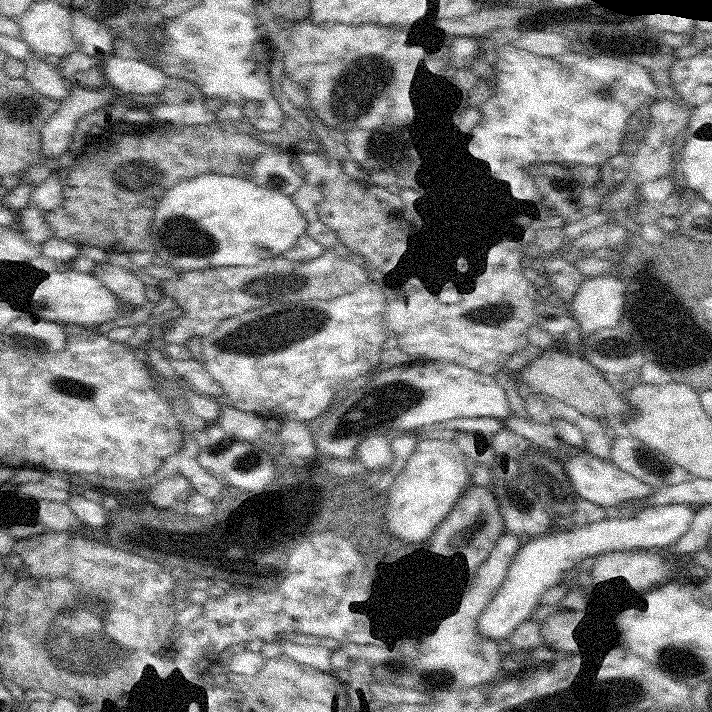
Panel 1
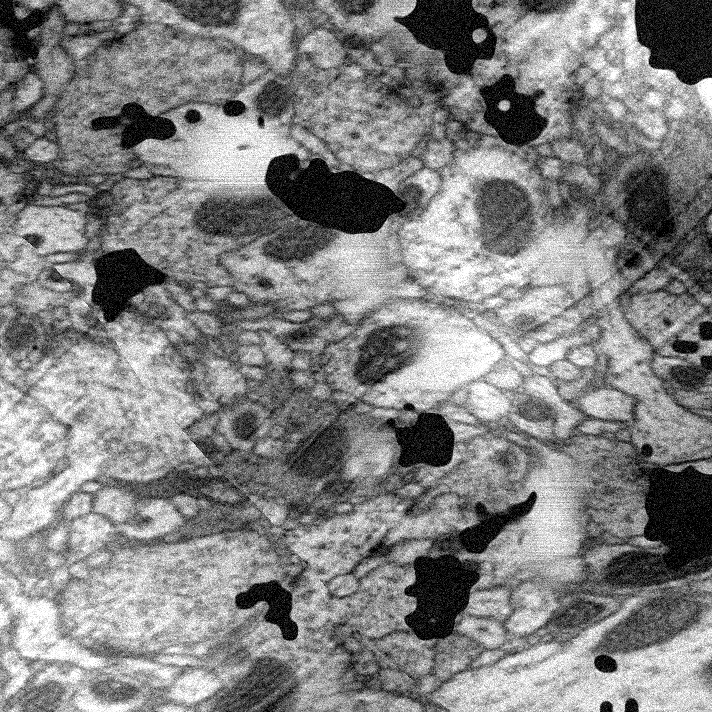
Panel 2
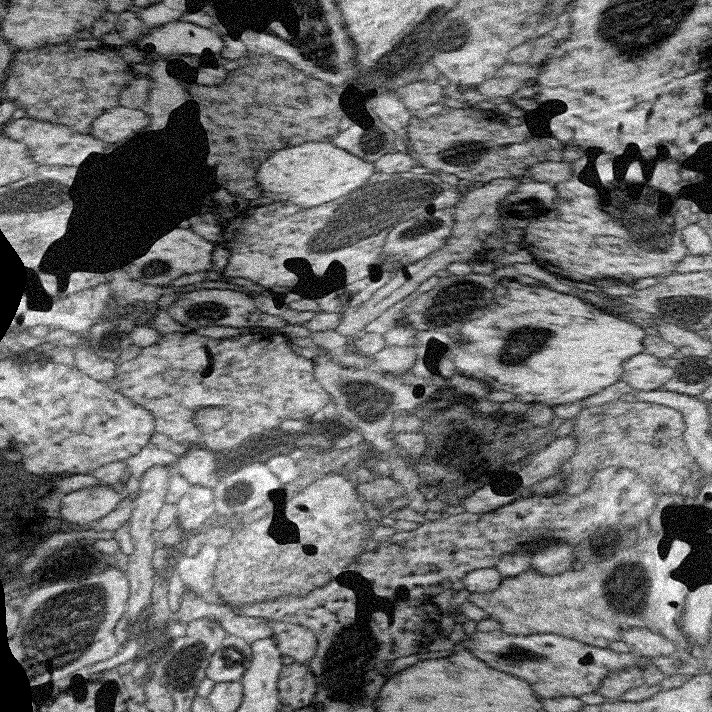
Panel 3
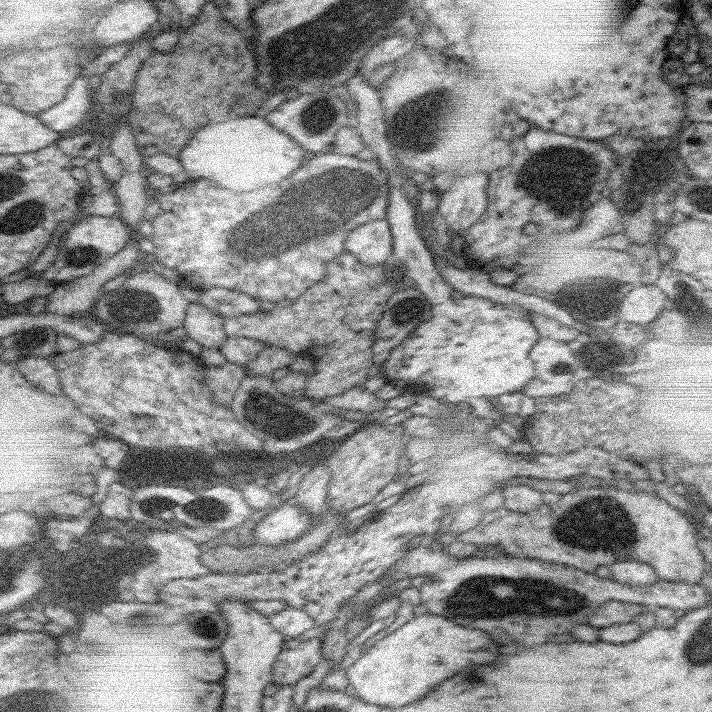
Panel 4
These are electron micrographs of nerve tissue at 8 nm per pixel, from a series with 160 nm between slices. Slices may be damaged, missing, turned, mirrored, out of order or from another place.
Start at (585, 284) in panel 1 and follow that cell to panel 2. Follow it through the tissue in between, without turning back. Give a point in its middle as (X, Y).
(668, 435)

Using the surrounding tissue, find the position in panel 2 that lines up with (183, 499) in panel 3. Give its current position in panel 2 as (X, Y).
(78, 524)

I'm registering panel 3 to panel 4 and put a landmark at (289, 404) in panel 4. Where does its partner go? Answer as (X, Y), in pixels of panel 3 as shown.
(362, 367)

